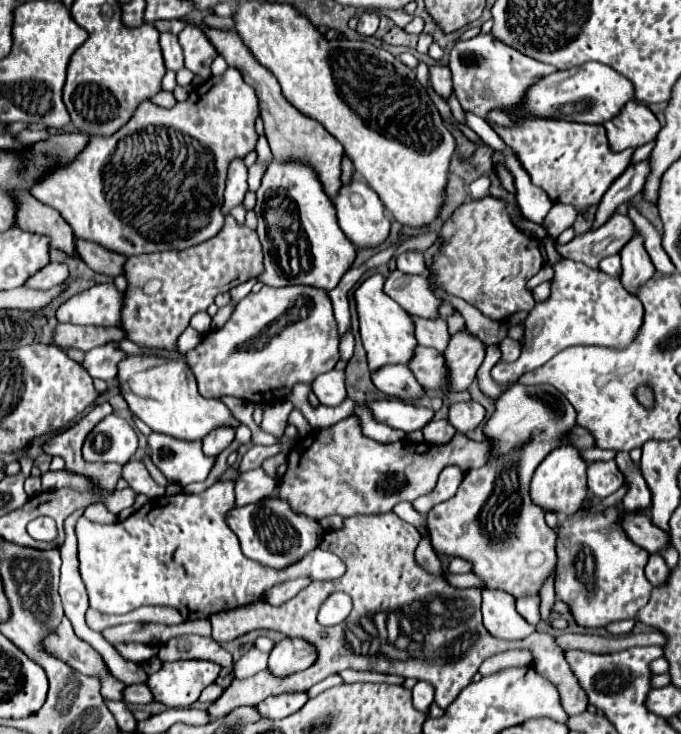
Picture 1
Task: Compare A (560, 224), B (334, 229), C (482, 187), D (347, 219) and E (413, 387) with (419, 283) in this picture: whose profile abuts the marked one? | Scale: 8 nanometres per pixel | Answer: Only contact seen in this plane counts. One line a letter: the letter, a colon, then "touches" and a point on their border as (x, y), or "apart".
A: apart
B: apart
C: apart
D: apart
E: apart

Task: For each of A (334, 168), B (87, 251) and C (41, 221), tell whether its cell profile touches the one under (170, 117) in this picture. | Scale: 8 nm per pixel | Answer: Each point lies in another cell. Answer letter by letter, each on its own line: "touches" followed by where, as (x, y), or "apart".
A: touches (248, 85)
B: touches (102, 247)
C: touches (56, 211)

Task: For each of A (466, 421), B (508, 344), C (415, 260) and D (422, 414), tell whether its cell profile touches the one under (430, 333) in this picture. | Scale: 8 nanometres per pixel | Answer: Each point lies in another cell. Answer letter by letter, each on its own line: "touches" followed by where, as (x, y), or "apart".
A: apart
B: apart
C: apart
D: apart

